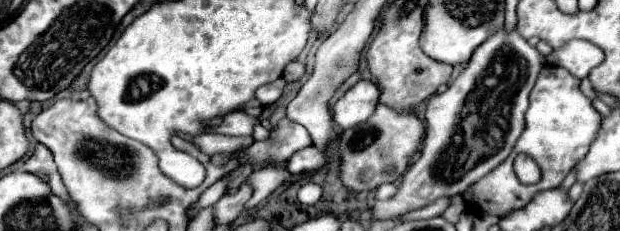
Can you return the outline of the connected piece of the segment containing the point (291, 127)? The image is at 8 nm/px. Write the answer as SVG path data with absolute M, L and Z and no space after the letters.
M282 118L278 126L270 132L270 138L264 142L254 142L246 150L246 162L248 164L258 164L262 160L268 162L286 162L294 152L310 146L310 136L304 126Z

